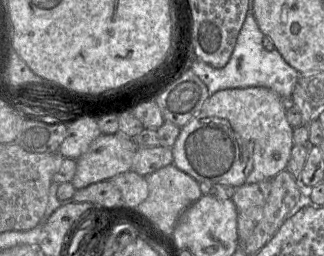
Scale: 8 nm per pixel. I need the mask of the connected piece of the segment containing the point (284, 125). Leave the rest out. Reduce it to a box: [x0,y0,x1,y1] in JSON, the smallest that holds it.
[172,87,294,187]

